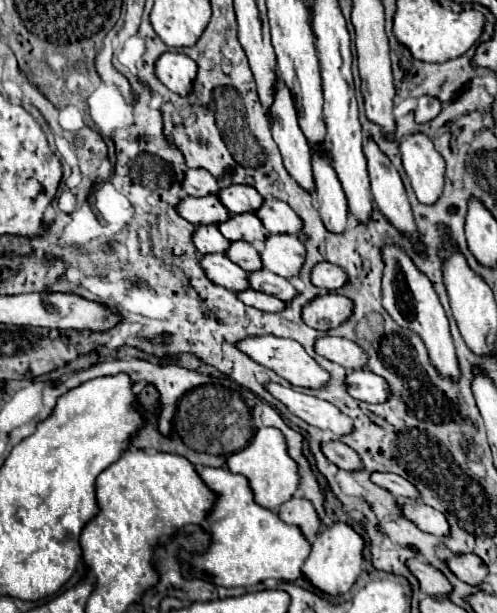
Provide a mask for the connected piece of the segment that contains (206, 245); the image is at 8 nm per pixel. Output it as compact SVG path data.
M215 224L197 226L193 232L193 244L197 252L211 254L211 252L225 252L229 248L229 240L223 238L219 228Z

